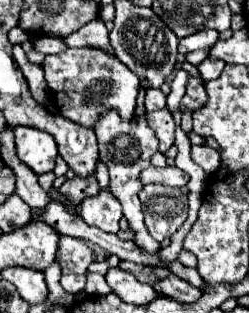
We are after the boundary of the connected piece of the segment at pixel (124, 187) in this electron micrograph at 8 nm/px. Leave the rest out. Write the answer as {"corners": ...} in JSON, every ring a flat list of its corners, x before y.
{"corners":[[107,112,107,116,101,116,101,120,97,122,97,128,95,128,95,134,99,140,99,156,109,168,109,176,111,176,109,188,123,206,123,216,127,218,129,230,133,232,133,242,143,252,155,254,161,246,149,236,149,232,143,224,143,212,141,212,141,202,139,202,137,194,143,188,143,184,139,182,139,172,151,164,151,156,157,152,157,138,153,134,153,130,145,124,145,116,123,122,123,120,119,120,117,112]]}

